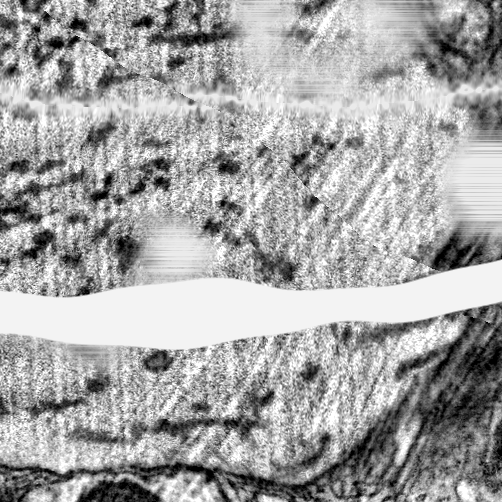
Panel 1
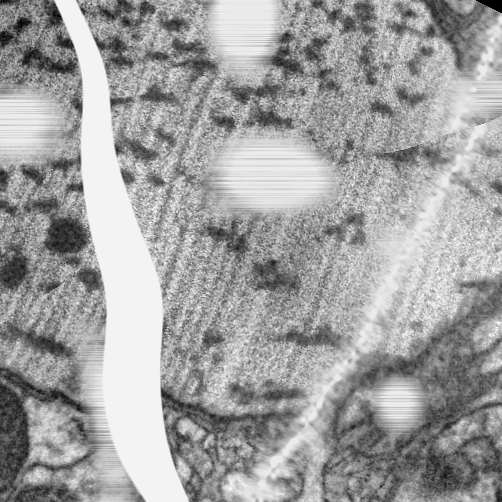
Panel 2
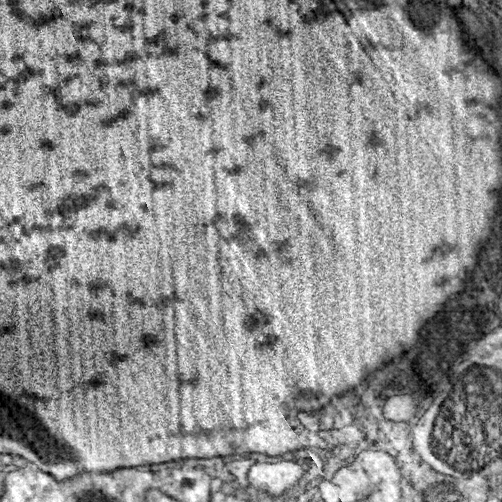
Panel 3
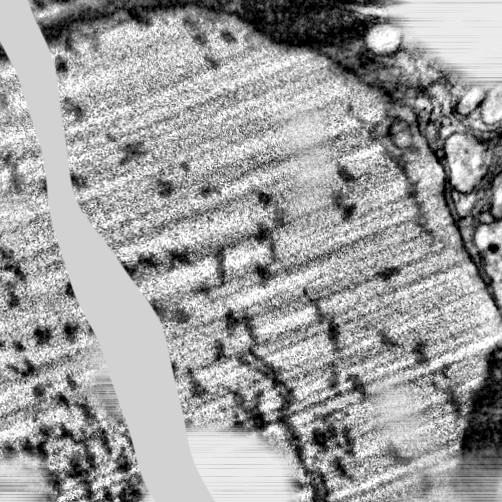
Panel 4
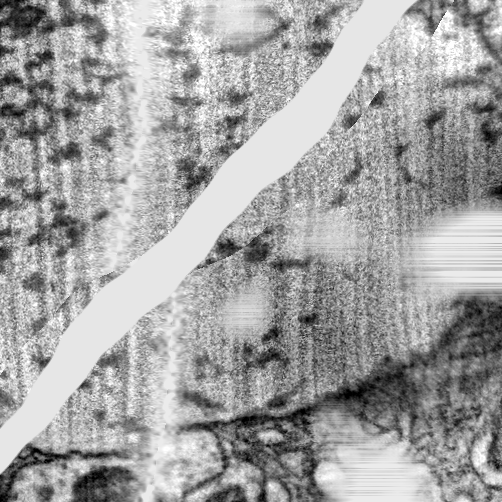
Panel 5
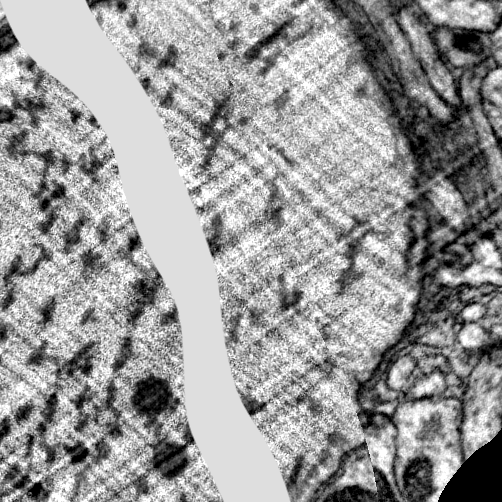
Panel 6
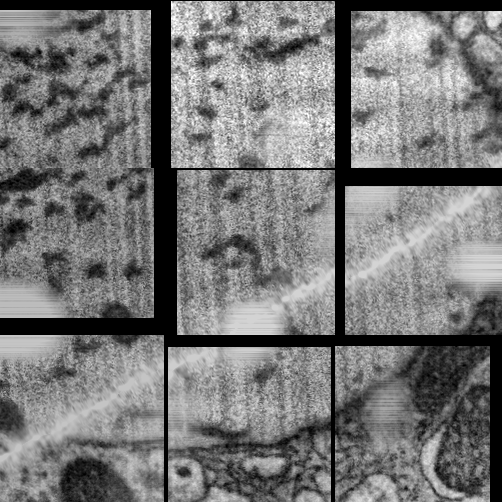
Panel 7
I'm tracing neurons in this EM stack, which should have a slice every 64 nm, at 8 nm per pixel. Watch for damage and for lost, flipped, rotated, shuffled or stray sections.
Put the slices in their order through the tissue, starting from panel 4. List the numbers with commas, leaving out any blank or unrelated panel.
4, 3, 7, 5, 1, 2, 6

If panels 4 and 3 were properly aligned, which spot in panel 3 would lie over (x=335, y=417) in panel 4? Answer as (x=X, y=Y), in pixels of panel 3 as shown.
(x=76, y=276)

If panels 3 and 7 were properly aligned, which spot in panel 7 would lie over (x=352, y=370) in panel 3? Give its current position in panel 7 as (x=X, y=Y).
(x=356, y=392)

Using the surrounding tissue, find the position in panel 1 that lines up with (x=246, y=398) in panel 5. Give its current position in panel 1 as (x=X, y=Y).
(x=251, y=458)

